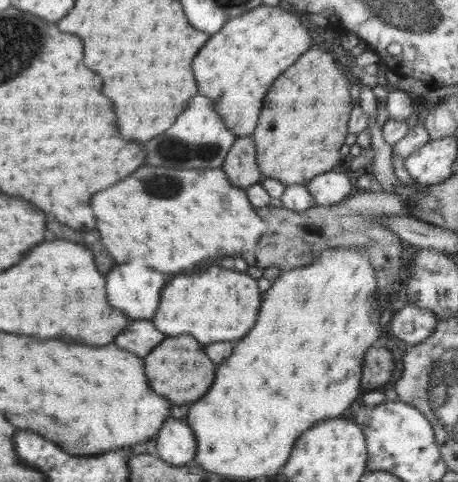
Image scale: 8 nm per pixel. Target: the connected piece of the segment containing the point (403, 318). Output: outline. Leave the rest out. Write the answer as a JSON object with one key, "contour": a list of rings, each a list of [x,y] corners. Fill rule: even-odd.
{"contour":[[[403,302],[391,317],[390,336],[414,345],[424,341],[434,331],[437,321],[430,310]]]}

